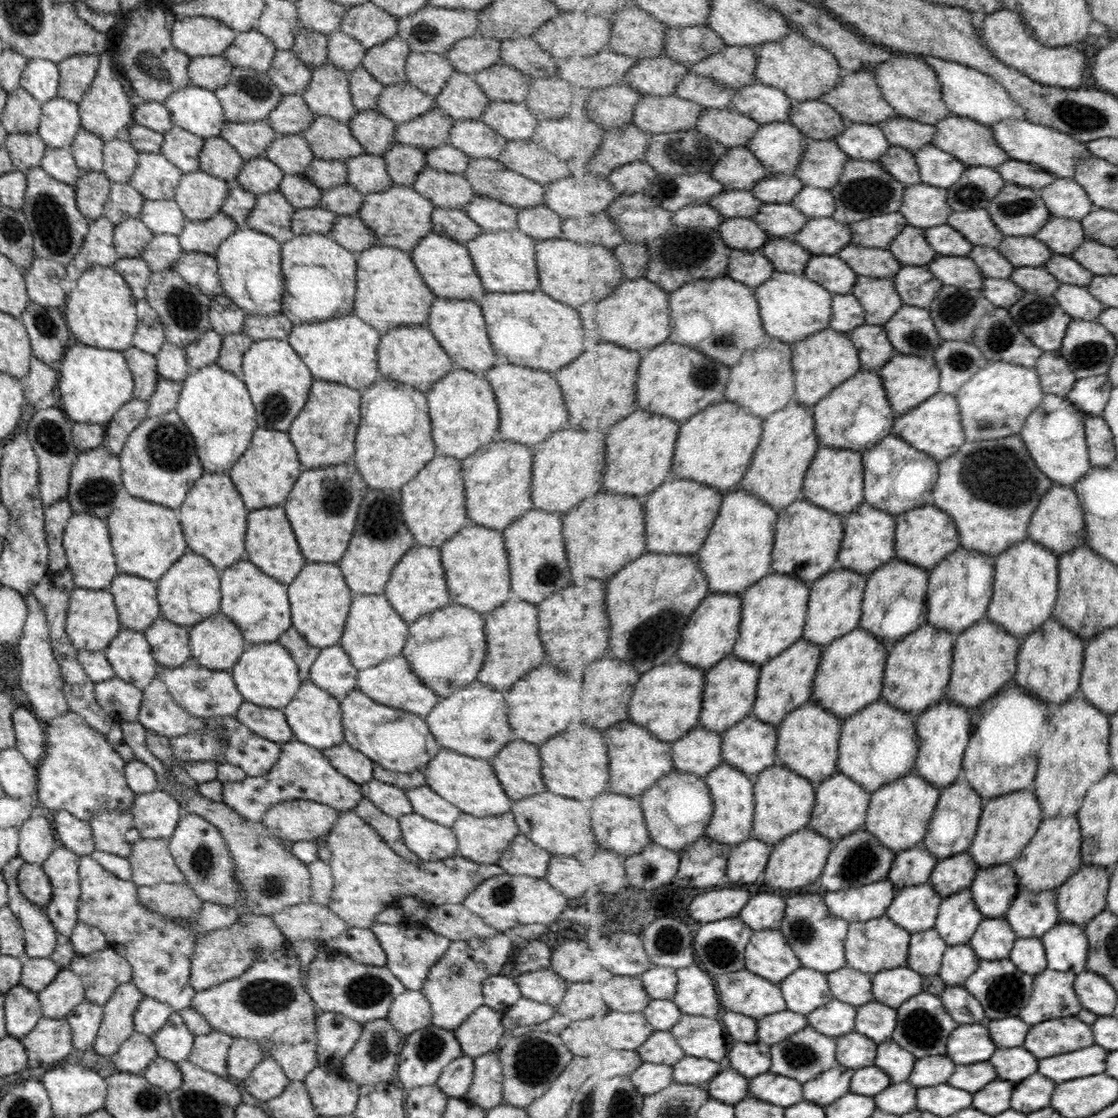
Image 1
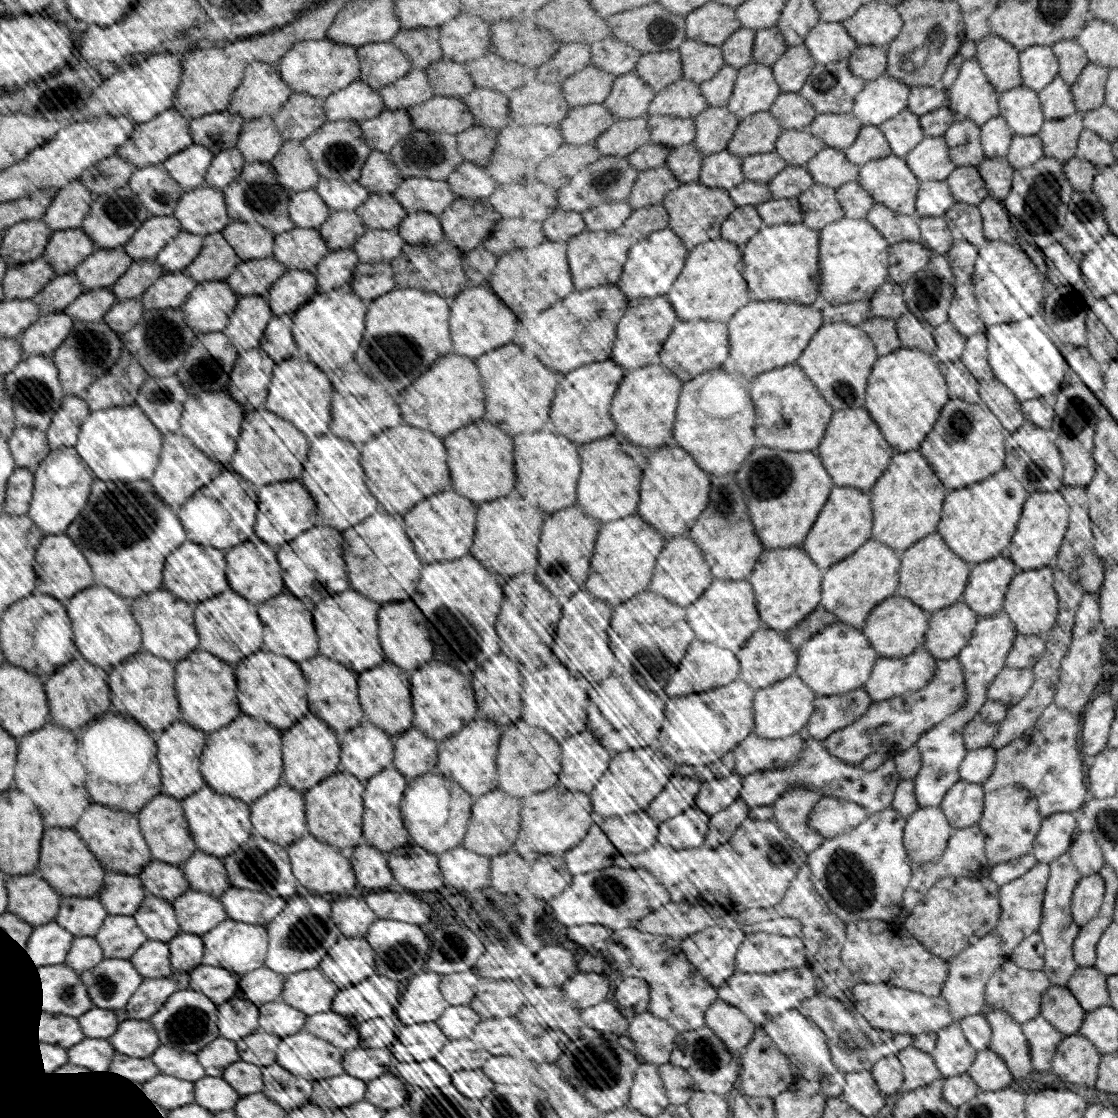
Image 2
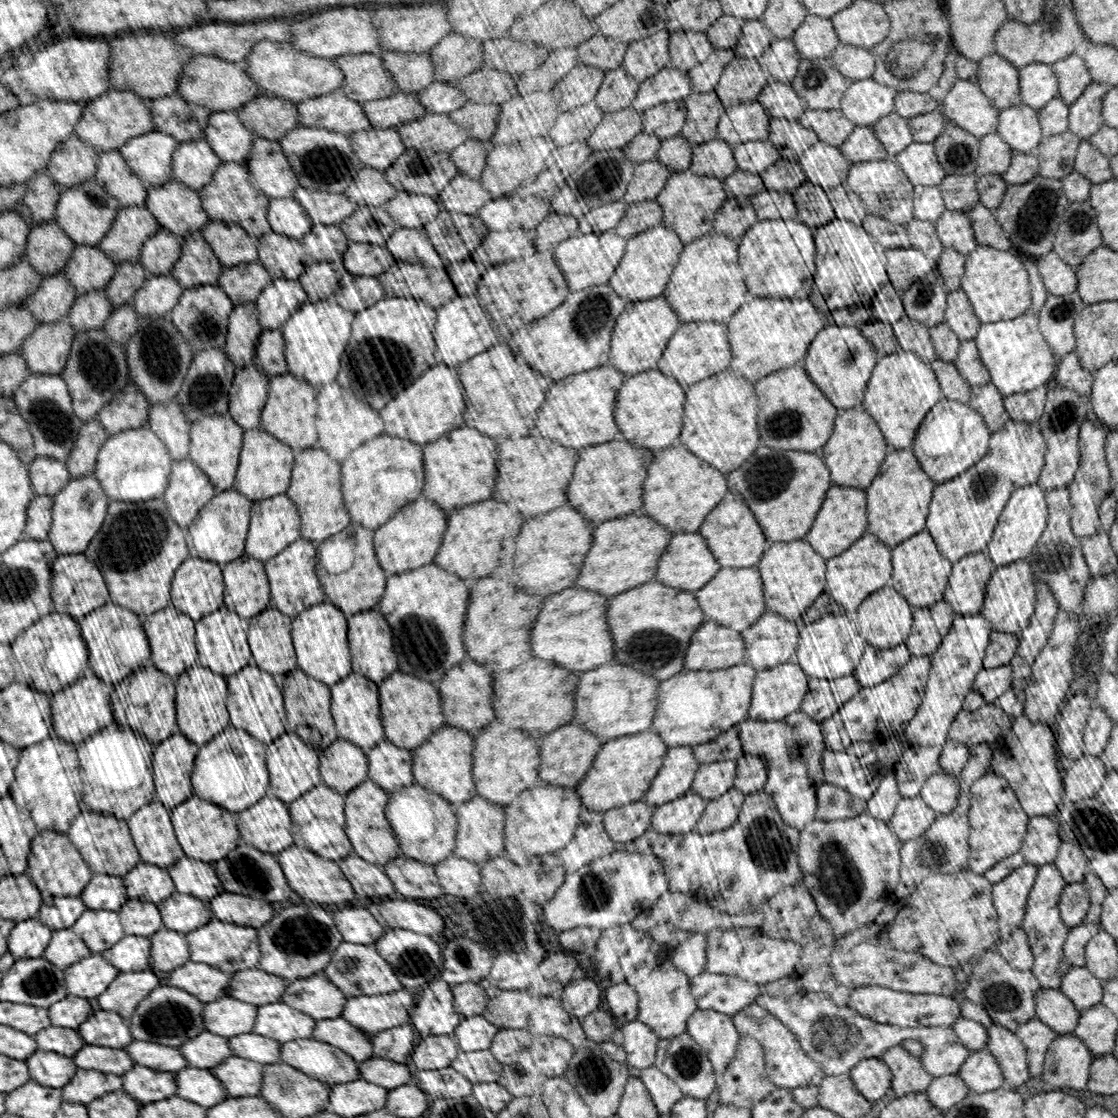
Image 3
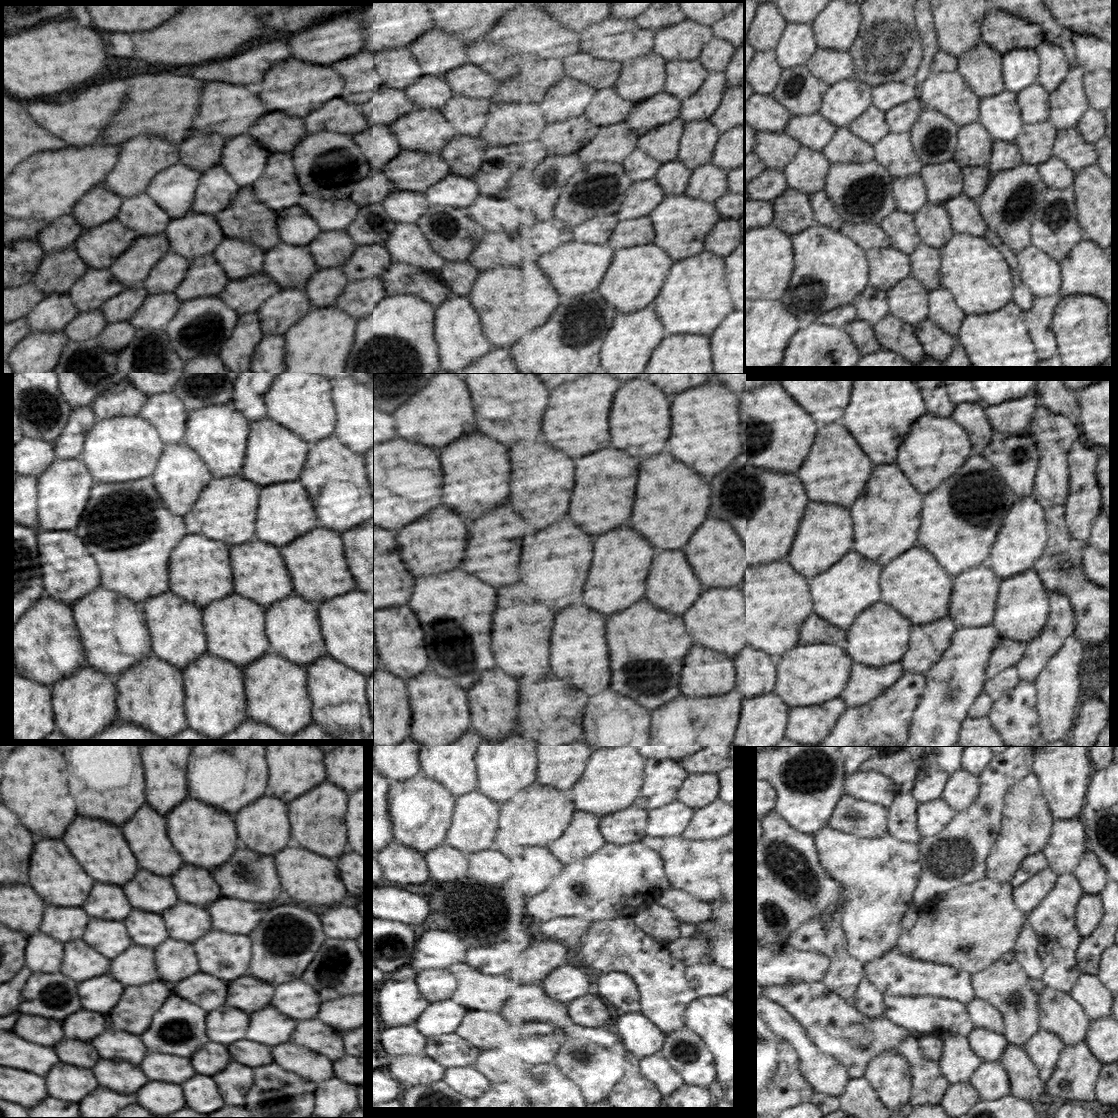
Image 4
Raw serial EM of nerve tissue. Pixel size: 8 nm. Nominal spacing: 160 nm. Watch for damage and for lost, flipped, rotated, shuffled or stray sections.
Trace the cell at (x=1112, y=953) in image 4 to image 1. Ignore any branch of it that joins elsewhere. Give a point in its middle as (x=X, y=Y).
(x=8, y=931)

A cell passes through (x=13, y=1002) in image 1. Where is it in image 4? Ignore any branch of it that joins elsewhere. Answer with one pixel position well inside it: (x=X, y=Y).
(x=1108, y=1039)

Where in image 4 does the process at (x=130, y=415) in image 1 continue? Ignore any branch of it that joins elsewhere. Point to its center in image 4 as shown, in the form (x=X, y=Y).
(x=975, y=418)

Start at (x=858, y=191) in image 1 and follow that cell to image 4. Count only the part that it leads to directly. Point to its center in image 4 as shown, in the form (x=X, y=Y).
(x=245, y=220)

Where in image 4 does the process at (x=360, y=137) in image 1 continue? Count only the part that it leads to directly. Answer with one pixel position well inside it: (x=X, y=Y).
(x=700, y=138)

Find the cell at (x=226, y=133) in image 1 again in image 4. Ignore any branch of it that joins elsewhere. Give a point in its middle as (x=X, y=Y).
(x=815, y=131)

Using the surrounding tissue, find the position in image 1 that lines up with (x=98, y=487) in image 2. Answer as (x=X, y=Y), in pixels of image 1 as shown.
(x=1023, y=442)

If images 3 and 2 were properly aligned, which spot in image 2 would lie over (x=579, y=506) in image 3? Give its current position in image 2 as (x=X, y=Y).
(x=583, y=511)

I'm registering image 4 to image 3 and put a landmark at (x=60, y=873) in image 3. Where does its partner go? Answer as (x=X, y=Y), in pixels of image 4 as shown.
(x=63, y=876)

